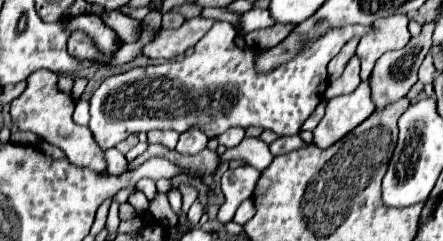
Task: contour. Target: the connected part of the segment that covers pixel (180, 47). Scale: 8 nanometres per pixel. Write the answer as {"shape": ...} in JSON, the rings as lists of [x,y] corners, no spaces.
{"shape":[[[197,16],[197,18],[191,18],[187,20],[181,28],[175,28],[175,30],[159,30],[141,50],[141,56],[145,58],[165,58],[165,60],[171,60],[171,58],[177,58],[181,56],[187,48],[195,46],[203,34],[207,34],[207,30],[213,26],[215,20],[209,20],[209,18],[203,18],[203,16]]]}

